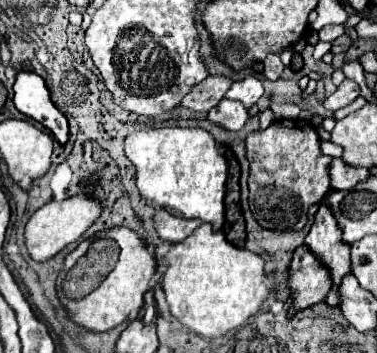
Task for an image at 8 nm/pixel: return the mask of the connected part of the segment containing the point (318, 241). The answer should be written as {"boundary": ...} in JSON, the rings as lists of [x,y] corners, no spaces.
{"boundary":[[[322,202],[310,232],[304,238],[304,246],[308,246],[308,250],[330,270],[332,290],[328,292],[324,302],[332,308],[340,306],[338,288],[342,284],[342,278],[352,272],[350,270],[350,246],[340,242],[340,234],[342,230],[338,230],[338,224],[334,222],[330,208]]]}

